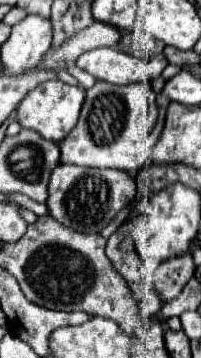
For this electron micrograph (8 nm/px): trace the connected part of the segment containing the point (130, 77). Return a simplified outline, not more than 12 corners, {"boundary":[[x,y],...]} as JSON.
{"boundary":[[96,48],[78,66],[96,80],[132,84],[148,64],[116,48]]}

